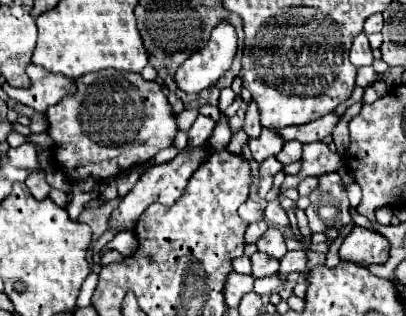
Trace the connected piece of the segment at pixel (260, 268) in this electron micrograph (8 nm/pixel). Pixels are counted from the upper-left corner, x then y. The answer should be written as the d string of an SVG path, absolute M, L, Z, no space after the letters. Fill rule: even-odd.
M256 252L250 258L252 258L252 276L254 278L266 278L266 276L272 276L278 272L278 260L276 258L262 254L262 252Z

